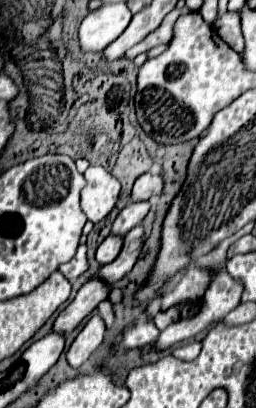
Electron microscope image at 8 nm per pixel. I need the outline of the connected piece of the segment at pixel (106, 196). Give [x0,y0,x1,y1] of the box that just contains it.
[82,166,120,222]

